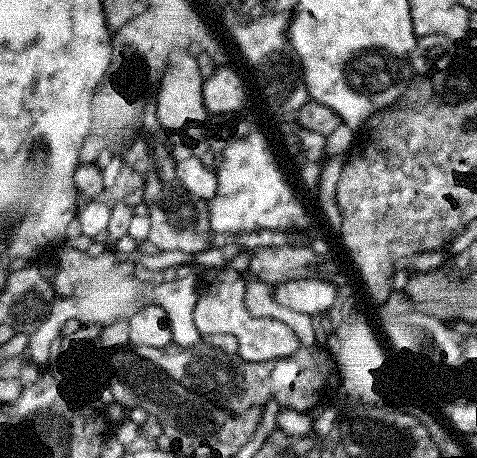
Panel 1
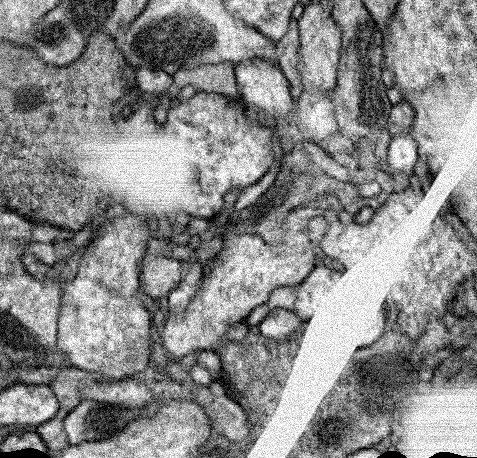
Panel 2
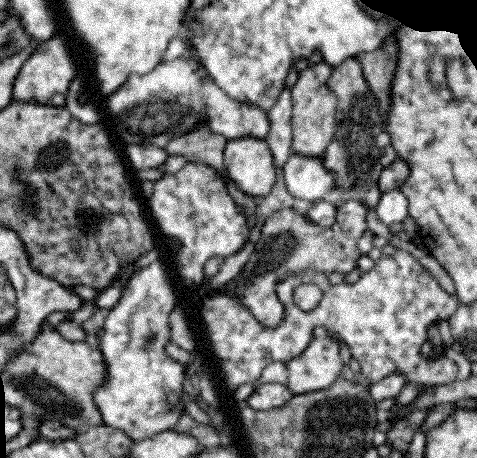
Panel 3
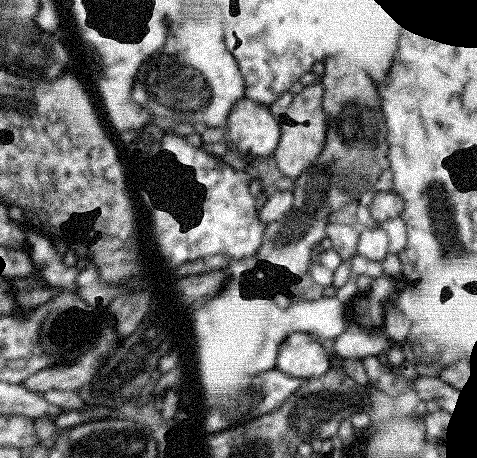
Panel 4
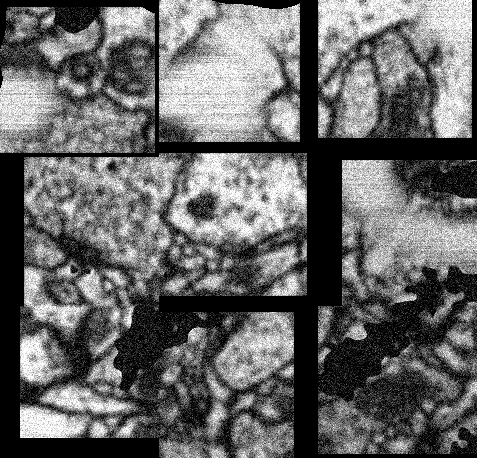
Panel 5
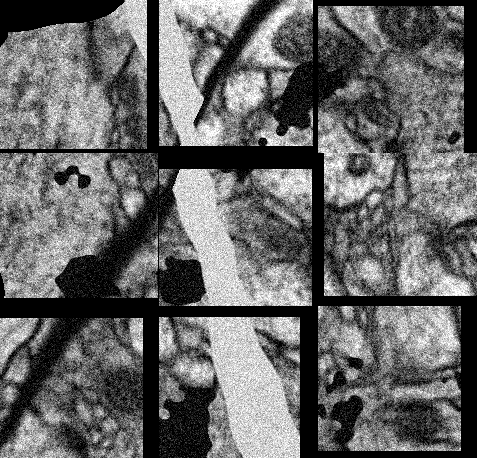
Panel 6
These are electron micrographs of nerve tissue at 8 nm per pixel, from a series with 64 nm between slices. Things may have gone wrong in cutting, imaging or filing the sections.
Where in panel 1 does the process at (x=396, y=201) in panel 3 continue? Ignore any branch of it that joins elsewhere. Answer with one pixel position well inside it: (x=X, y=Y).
(x=94, y=218)

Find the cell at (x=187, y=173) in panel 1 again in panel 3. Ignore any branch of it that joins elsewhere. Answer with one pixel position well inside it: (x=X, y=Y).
(x=304, y=178)

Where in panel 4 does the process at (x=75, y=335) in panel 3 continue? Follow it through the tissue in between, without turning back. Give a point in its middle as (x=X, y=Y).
(x=13, y=263)

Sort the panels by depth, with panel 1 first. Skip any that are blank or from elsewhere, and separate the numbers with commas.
1, 4, 5, 6, 2, 3

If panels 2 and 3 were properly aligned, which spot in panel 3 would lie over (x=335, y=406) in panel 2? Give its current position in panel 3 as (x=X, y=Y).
(x=294, y=452)

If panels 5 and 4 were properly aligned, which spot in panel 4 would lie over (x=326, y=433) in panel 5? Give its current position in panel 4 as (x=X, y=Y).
(x=252, y=445)

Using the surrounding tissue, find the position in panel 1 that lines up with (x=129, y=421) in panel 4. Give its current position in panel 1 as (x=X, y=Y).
(x=371, y=410)

